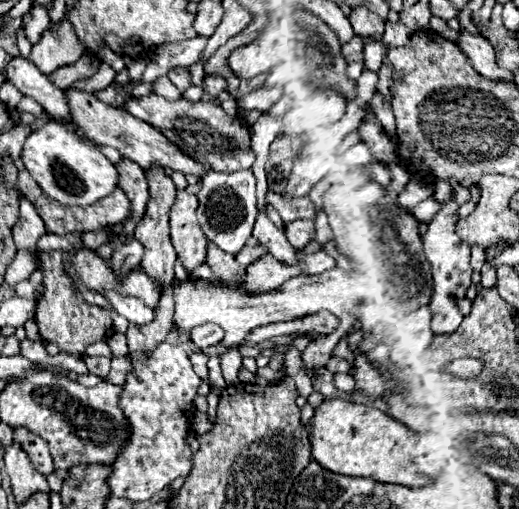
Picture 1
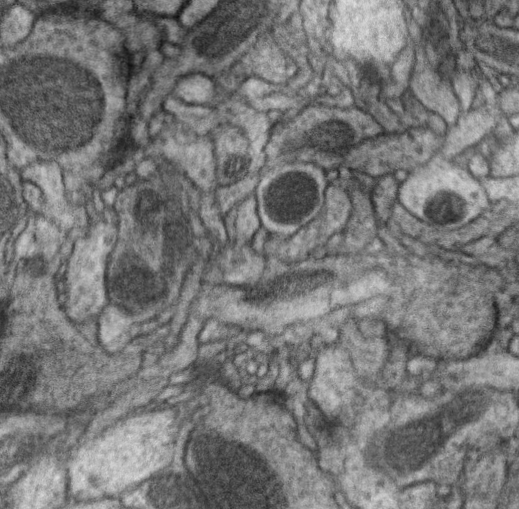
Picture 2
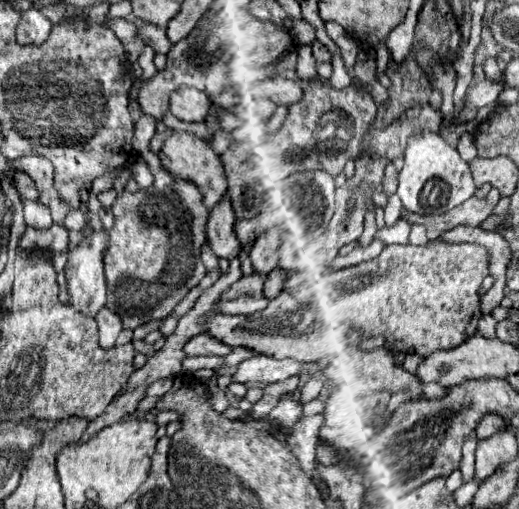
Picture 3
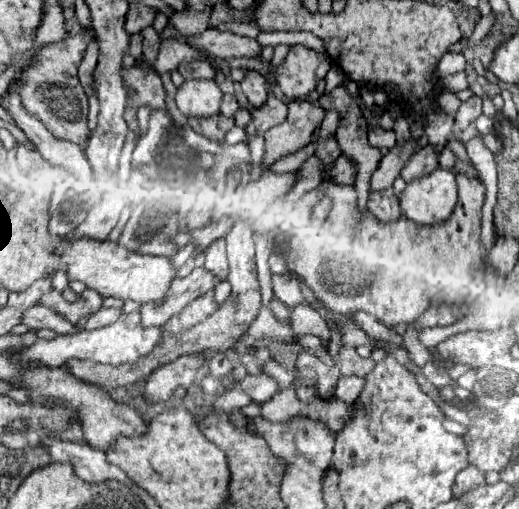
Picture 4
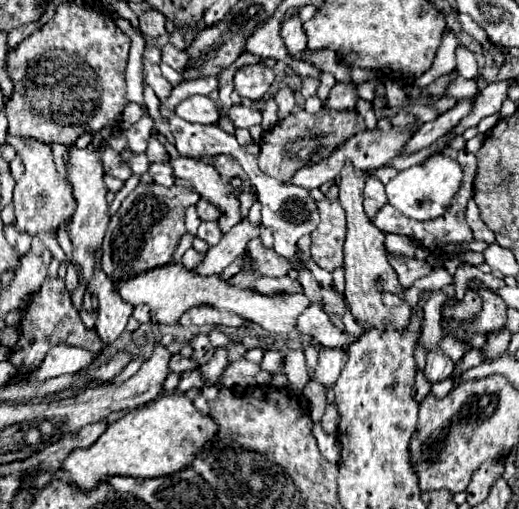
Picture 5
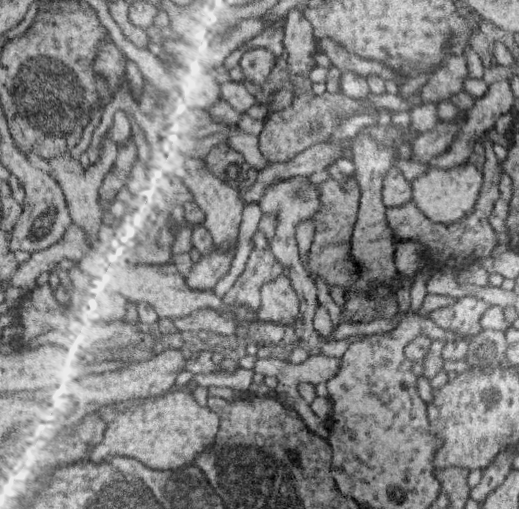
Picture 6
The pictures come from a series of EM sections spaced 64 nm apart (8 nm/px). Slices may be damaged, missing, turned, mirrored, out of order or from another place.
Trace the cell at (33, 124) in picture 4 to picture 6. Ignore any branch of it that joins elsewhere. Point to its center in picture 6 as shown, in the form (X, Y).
(81, 188)

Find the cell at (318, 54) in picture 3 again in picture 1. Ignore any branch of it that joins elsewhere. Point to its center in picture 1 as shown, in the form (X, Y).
(179, 78)

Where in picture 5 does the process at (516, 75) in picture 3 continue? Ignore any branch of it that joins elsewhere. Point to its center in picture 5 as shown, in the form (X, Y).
(493, 96)

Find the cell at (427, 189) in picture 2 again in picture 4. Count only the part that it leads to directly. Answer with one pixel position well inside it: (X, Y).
(430, 200)

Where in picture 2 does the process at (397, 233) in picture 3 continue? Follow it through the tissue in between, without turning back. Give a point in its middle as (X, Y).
(415, 246)

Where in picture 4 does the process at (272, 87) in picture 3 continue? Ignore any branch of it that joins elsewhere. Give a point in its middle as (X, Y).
(230, 104)

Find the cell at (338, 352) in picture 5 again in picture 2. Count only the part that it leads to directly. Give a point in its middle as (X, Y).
(307, 367)

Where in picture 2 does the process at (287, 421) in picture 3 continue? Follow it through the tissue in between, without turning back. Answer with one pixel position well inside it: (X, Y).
(286, 368)

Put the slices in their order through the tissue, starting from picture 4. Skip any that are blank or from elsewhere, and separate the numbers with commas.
4, 6, 5, 1, 2, 3

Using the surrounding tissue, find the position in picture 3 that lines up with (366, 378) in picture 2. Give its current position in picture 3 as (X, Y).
(369, 390)

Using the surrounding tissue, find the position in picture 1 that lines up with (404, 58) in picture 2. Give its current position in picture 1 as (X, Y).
(92, 18)

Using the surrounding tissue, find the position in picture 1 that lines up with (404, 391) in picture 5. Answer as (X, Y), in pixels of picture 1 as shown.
(127, 382)

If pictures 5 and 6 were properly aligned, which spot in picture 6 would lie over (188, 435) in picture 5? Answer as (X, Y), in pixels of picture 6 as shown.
(187, 429)

